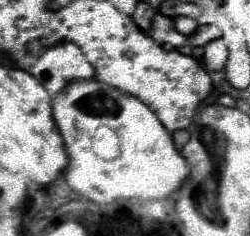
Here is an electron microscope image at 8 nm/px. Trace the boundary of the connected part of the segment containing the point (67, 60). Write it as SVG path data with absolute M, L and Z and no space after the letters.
M64 40L46 46L30 68L30 74L36 76L48 92L56 94L72 80L92 78L94 68L92 64L88 64L80 46Z

